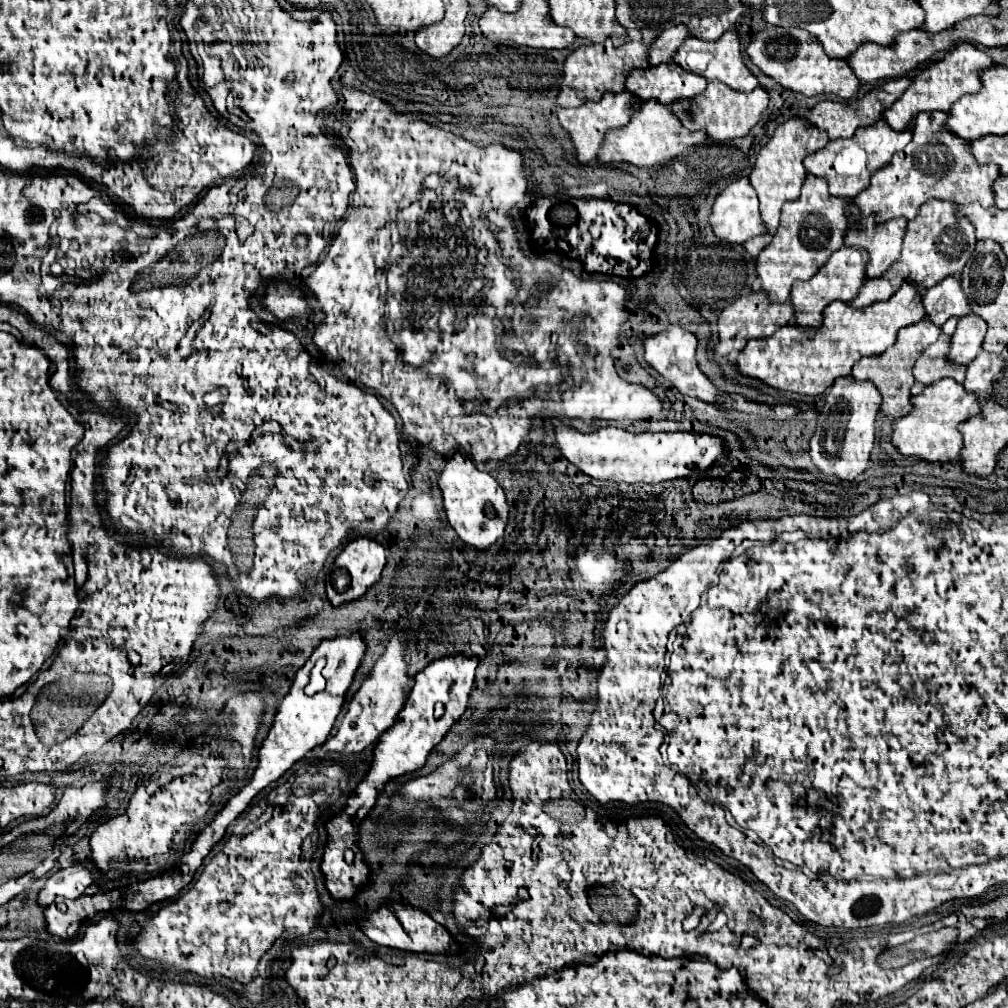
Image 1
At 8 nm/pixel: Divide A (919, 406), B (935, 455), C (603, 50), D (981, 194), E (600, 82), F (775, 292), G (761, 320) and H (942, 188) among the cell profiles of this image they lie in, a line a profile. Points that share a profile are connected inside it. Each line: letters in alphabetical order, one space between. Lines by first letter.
A B
C E
D H
F
G

